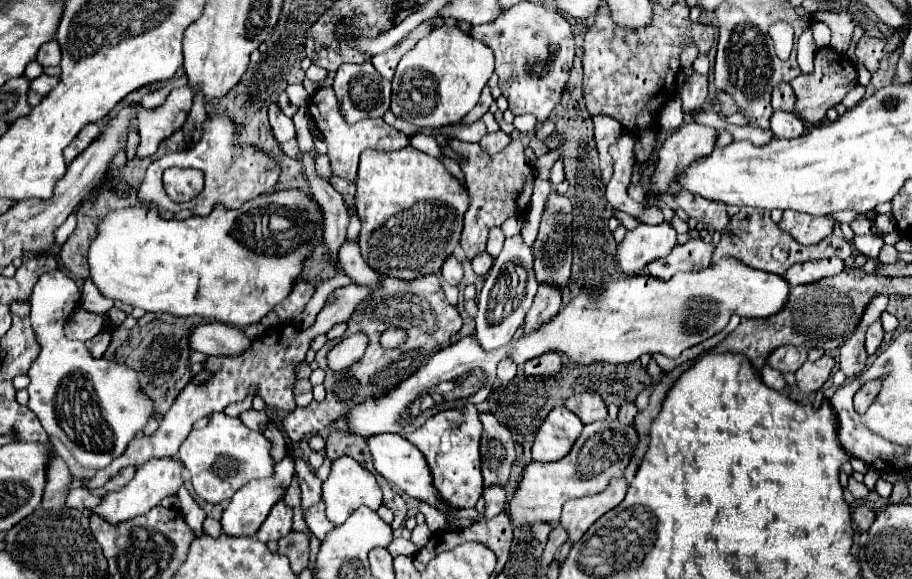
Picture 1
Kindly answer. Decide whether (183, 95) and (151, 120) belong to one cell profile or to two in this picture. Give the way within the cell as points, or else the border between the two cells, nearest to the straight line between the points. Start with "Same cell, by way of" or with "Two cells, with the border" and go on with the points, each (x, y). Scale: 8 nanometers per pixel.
Same cell, by way of (167, 110)

